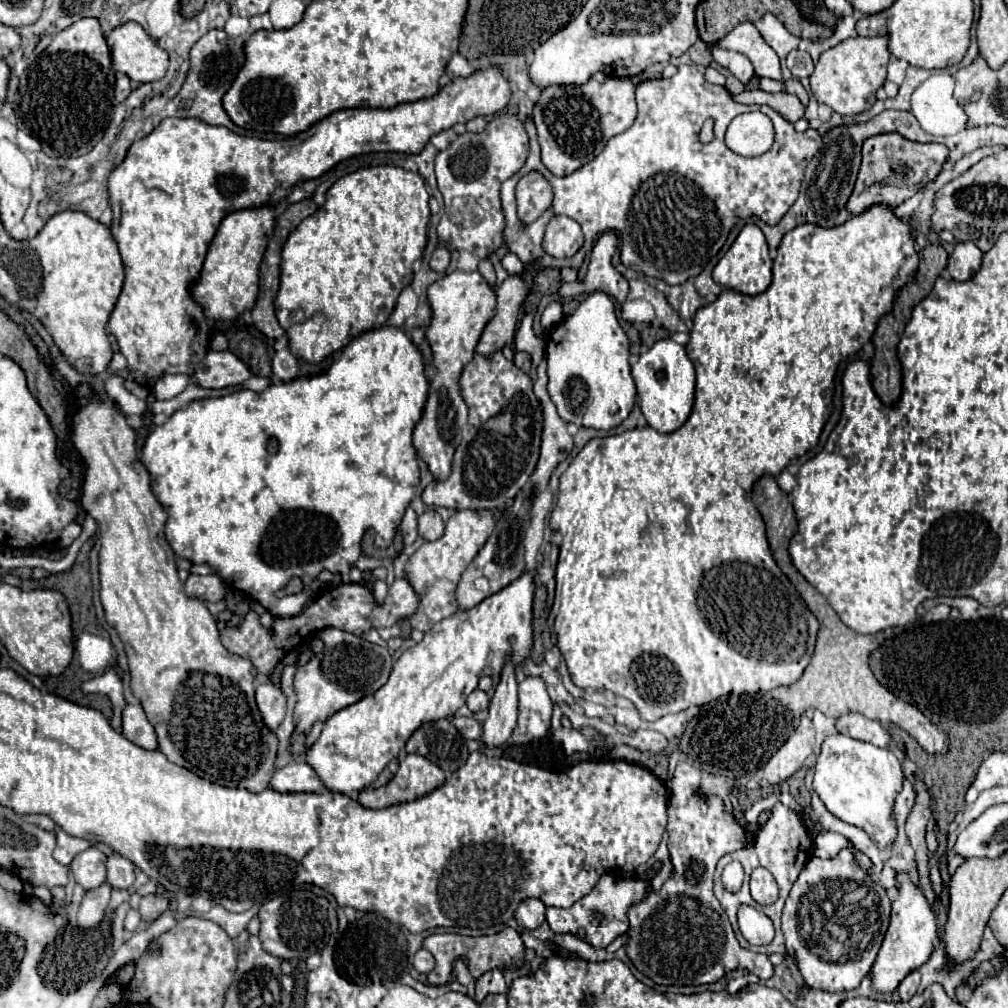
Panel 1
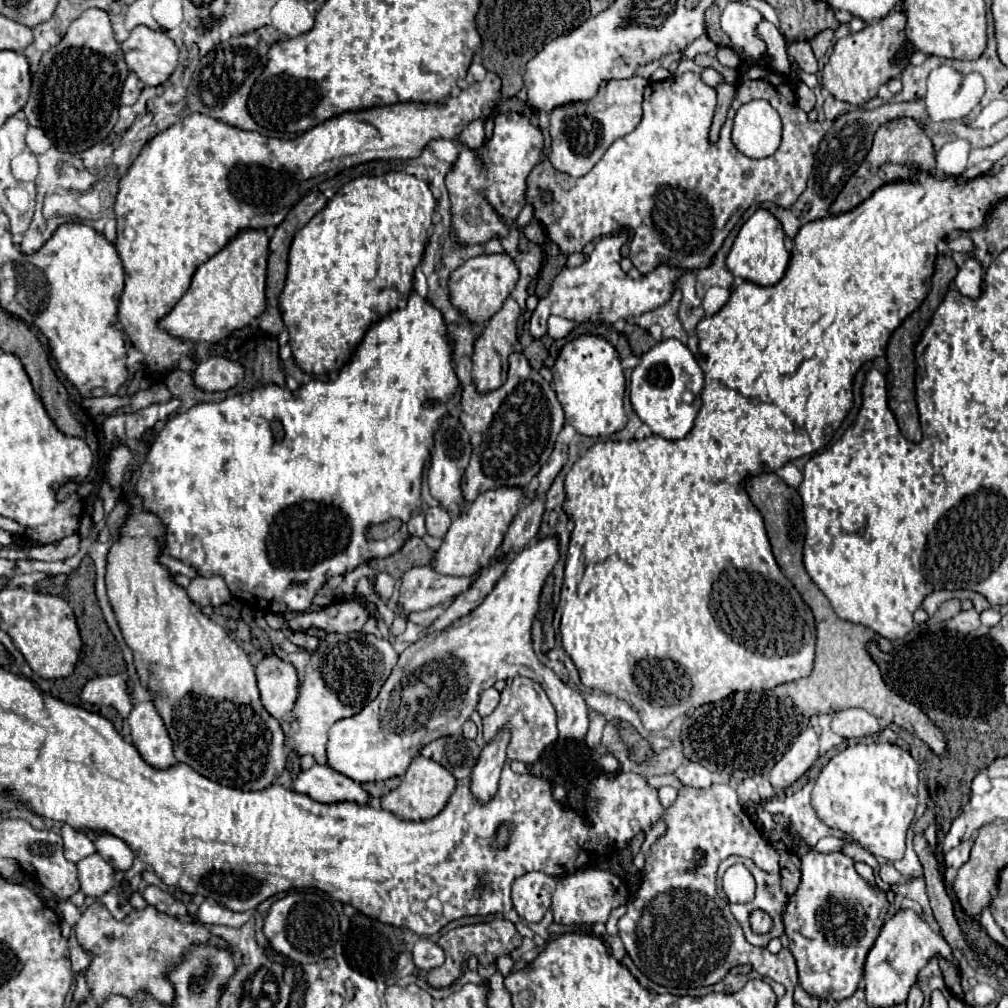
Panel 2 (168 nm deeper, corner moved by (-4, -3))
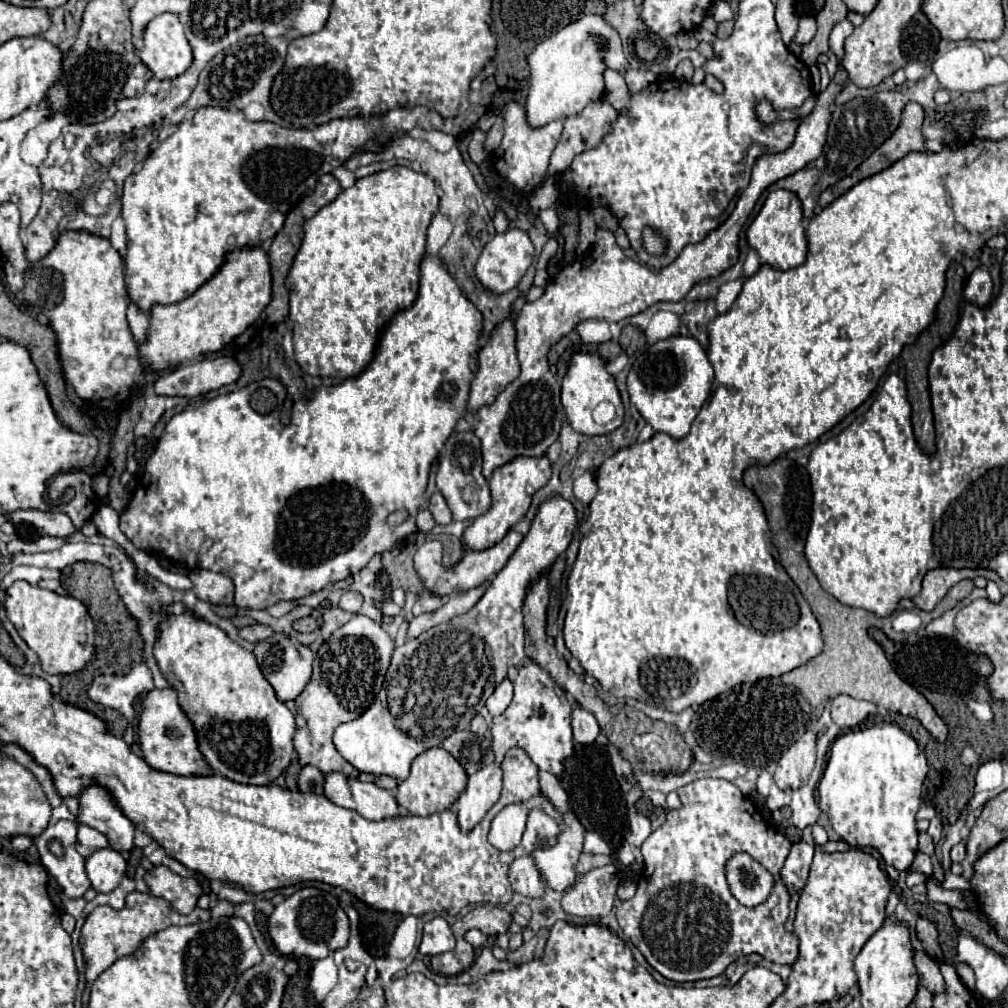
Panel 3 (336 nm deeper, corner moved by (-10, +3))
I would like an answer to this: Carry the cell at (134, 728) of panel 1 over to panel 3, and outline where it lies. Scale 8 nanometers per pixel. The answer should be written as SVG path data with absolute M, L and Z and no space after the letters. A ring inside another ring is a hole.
M174 688L150 690L146 694L146 698L142 700L142 712L138 720L138 740L142 746L144 760L156 770L180 776L212 774L212 768L206 764L204 756L198 750L194 728L178 706L178 696Z

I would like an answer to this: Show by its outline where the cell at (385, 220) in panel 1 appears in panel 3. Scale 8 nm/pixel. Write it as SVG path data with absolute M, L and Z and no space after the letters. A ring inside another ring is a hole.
M392 166L384 172L376 172L372 176L360 178L354 186L346 188L340 192L340 196L326 204L322 210L318 210L310 220L304 222L304 240L302 246L294 258L294 264L288 272L286 278L286 288L290 292L290 320L294 324L292 328L294 352L296 352L296 362L300 364L300 368L310 374L310 376L340 376L340 378L352 378L358 376L366 364L372 360L374 356L374 348L378 342L378 336L382 334L386 322L398 312L398 310L406 310L412 306L412 302L416 300L418 294L418 278L420 278L420 262L424 258L424 246L426 246L426 230L428 224L432 220L432 216L438 212L438 196L440 202L440 186L434 186L434 180L428 174L422 172L414 172L412 168L406 166Z

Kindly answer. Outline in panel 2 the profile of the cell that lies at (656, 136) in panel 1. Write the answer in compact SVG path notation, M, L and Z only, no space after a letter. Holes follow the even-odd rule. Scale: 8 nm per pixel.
M730 2L722 12L722 30L730 36L731 48L734 51L744 52L744 56L748 58L741 63L738 70L740 80L736 84L736 96L732 100L728 118L716 142L710 142L710 136L708 136L712 126L714 106L716 106L714 88L706 86L700 80L700 76L688 72L688 74L672 76L664 82L652 82L646 86L644 114L640 124L634 128L634 132L618 138L588 174L580 178L572 178L564 172L554 170L548 160L534 166L528 178L526 202L532 202L534 216L546 226L548 236L560 246L560 250L566 256L572 252L580 252L582 246L594 238L618 234L620 230L626 228L630 234L630 260L642 274L652 272L660 264L668 264L668 266L676 266L684 270L698 270L708 266L710 258L720 250L724 238L732 230L732 224L728 224L728 220L732 214L738 212L738 208L742 214L756 202L776 202L778 206L784 206L784 208L796 202L800 192L804 192L804 184L808 182L808 176L812 172L814 154L820 140L824 138L824 128L820 122L810 122L806 112L798 108L792 78L782 76L774 72L772 68L768 68L766 44L756 34L756 26L760 22L762 22L762 14L744 2ZM758 98L768 100L778 110L779 115L784 114L784 142L772 156L762 160L752 160L734 148L730 132L732 132L736 110L744 106L746 102L758 100ZM536 192L552 192L552 200L544 202L540 196L536 196Z

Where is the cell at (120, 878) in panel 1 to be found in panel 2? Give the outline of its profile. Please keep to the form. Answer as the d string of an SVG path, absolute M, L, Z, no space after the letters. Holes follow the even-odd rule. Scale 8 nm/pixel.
M96 832L94 844L96 844L98 854L104 860L108 860L116 870L128 870L132 866L134 852L130 850L130 846L124 840L120 840L112 834L106 834L106 832Z

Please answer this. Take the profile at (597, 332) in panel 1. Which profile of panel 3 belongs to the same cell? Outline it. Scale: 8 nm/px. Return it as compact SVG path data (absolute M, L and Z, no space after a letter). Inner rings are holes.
M598 352L572 354L566 376L562 380L562 406L570 420L570 426L580 434L588 434L588 436L608 434L618 426L622 426L624 420L622 398L616 388L614 376L608 372L608 362Z

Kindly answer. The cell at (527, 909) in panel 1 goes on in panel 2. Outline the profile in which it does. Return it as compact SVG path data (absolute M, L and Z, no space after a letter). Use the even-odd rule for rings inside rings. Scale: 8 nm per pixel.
M528 872L512 882L512 902L520 918L526 922L540 922L550 908L552 892L558 884L556 876L544 872Z

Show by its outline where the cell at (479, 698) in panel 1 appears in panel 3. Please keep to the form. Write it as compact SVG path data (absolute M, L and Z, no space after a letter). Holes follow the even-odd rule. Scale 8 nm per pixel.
M506 678L496 686L494 694L486 700L486 708L490 710L492 716L498 716L508 708L510 702L512 702L512 682Z

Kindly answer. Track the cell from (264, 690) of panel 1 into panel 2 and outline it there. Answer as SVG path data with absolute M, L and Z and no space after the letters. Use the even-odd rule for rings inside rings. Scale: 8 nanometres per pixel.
M266 654L256 664L256 678L264 708L274 718L284 718L298 698L300 680L296 666L276 654Z

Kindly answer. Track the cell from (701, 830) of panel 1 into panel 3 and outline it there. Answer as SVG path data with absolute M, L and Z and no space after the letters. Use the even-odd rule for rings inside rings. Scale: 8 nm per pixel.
M700 778L700 780L694 780L694 782L686 784L686 786L682 786L682 788L678 790L678 796L680 796L682 808L670 810L670 812L666 814L666 822L664 822L658 830L654 830L654 832L646 838L646 842L642 844L644 876L642 876L642 880L640 880L640 884L638 884L636 896L630 898L630 900L626 900L626 902L622 902L622 904L618 906L618 910L616 910L618 924L620 924L622 932L624 932L624 936L630 938L630 942L642 952L642 956L646 958L646 962L648 962L656 972L660 972L664 978L674 980L674 982L696 982L696 980L720 976L720 974L728 968L728 964L732 964L732 962L734 962L736 958L740 958L742 954L744 954L744 956L748 956L748 954L760 954L760 956L762 956L764 960L768 960L768 962L792 966L792 964L796 962L796 958L798 958L798 938L796 938L794 934L790 934L790 932L784 930L784 922L786 922L786 918L788 918L788 900L790 900L790 896L788 896L788 892L786 892L786 888L784 888L784 884L780 882L780 876L778 876L778 872L780 872L780 868L782 868L782 864L784 864L784 860L786 860L786 856L788 856L790 840L788 840L786 836L778 834L776 830L770 830L770 826L762 820L762 816L756 812L756 808L752 806L752 802L748 802L748 798L740 792L740 788L738 788L736 784L732 784L732 782L728 782L728 780L716 780L716 778L710 778L710 780L708 780L708 778ZM734 852L748 852L748 854L752 854L754 860L758 860L764 868L768 868L768 870L776 876L776 886L774 886L770 898L768 898L764 904L760 904L760 906L756 906L756 908L752 908L752 910L746 908L746 906L742 906L742 904L730 894L728 884L726 884L726 876L724 876L726 860L728 860Z

